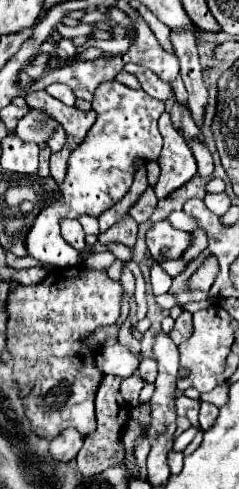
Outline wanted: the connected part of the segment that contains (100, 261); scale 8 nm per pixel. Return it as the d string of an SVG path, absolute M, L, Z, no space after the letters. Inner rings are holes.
M109 251L89 256L83 266L97 270L107 270L116 260L116 257Z

